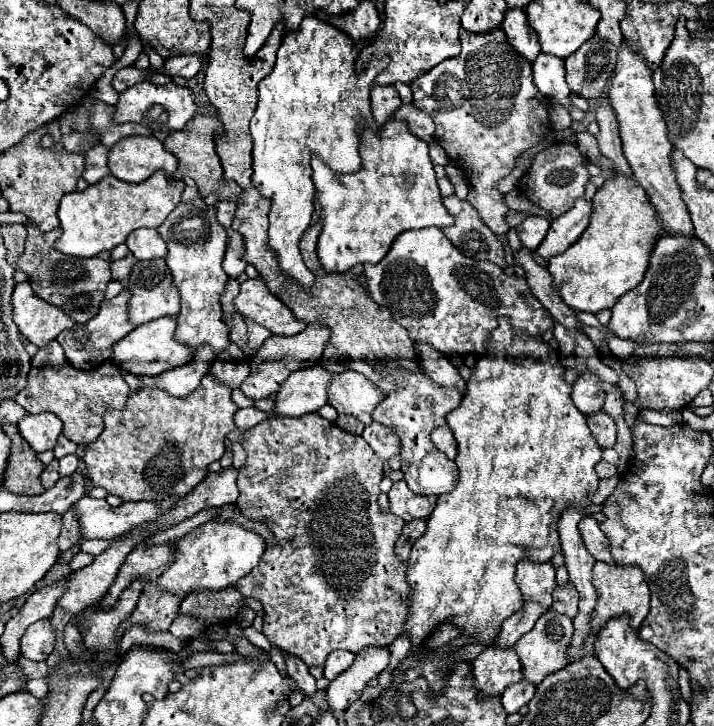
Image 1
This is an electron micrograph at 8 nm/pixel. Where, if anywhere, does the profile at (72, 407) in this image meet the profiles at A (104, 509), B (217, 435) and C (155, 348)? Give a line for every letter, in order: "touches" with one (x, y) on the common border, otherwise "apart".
A: apart
B: touches (102, 418)
C: touches (115, 363)

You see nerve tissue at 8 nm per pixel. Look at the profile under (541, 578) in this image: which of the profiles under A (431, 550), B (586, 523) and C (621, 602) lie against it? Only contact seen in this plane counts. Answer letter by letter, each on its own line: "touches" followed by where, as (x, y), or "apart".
A: touches (515, 572)
B: apart
C: apart

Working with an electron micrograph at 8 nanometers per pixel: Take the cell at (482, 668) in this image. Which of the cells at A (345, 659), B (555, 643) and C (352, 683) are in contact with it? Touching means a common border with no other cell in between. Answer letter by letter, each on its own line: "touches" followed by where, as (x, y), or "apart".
A: apart
B: touches (518, 662)
C: apart

